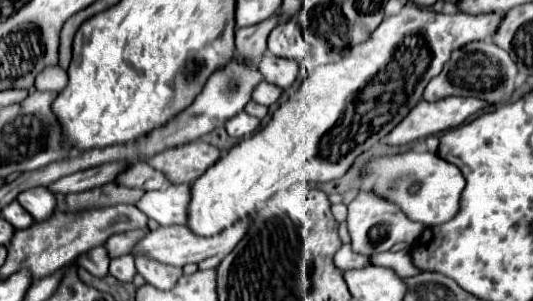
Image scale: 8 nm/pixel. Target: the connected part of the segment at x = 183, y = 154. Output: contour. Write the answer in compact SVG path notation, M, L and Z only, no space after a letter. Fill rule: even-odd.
M185 143L181 147L165 149L149 159L157 171L169 179L169 183L193 183L199 179L207 167L211 167L221 157L219 149L207 143Z

